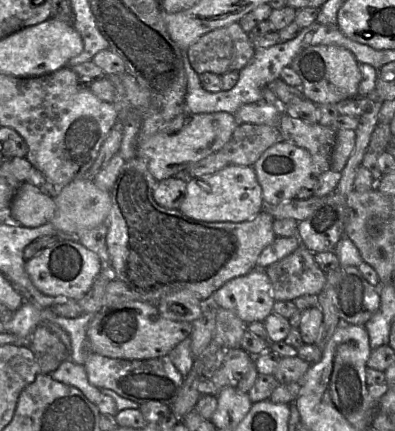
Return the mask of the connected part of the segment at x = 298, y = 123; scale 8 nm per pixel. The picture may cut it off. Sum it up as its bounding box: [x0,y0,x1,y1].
[279,111,336,177]

